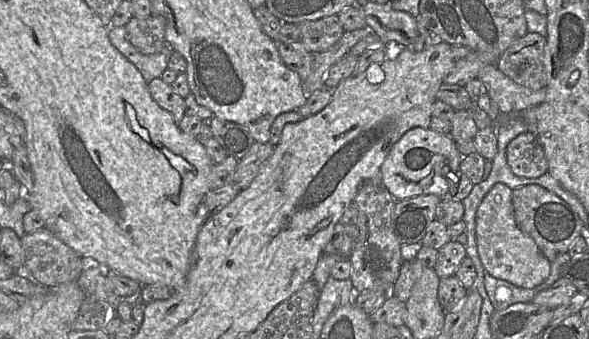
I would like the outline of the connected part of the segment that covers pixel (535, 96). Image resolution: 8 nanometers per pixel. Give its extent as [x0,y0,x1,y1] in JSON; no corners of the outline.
[478,65,545,112]

